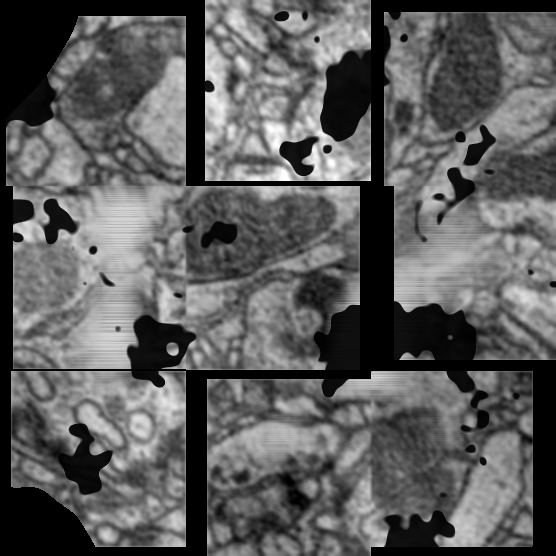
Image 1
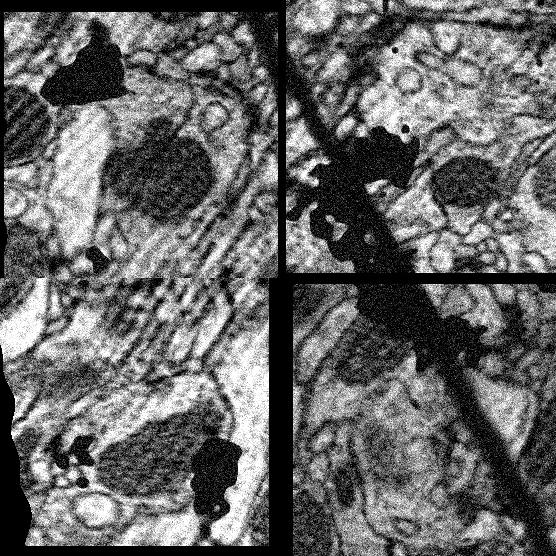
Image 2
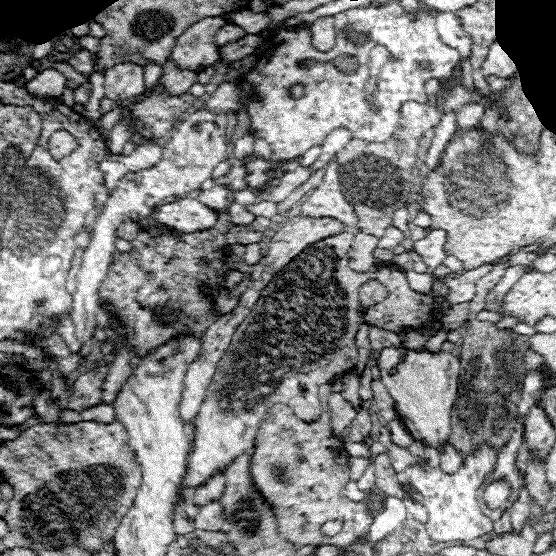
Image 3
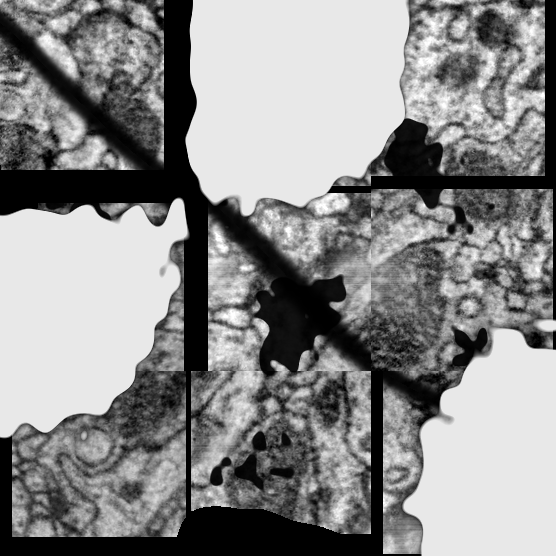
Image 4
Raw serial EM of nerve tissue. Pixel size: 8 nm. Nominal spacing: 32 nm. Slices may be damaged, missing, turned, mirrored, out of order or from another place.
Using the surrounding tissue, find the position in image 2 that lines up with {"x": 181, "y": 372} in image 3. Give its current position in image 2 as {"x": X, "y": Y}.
{"x": 298, "y": 345}

